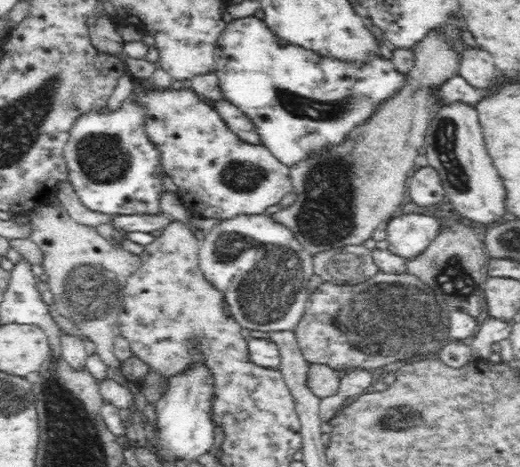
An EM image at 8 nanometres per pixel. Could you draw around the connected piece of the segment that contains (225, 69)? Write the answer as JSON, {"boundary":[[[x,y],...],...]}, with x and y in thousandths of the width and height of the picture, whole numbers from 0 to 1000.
{"boundary":[[[490,34],[458,39],[440,49],[440,60],[417,90],[415,128],[415,161],[433,214],[490,263],[496,285],[508,296],[508,313],[556,358],[621,313],[660,304],[663,287],[710,253],[725,223],[765,193],[777,167],[754,133],[737,122],[692,152],[671,152],[652,135],[627,131],[575,99],[538,99],[510,45]]]}

